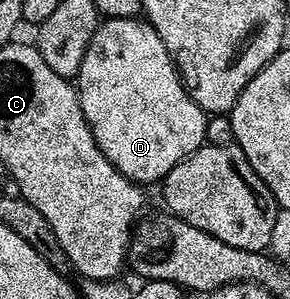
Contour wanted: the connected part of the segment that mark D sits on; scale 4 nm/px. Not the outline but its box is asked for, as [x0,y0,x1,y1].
[78,18,208,184]

